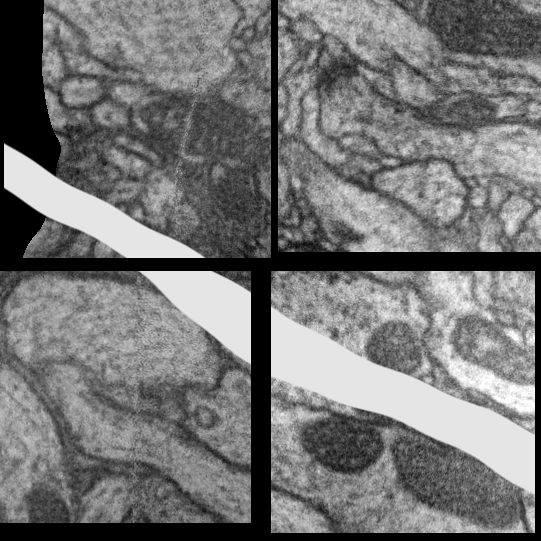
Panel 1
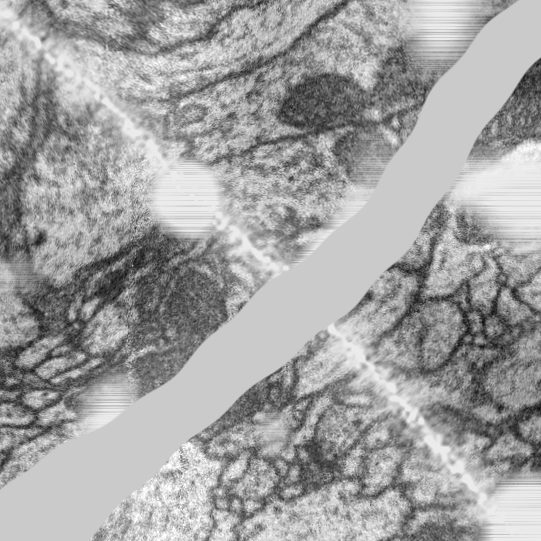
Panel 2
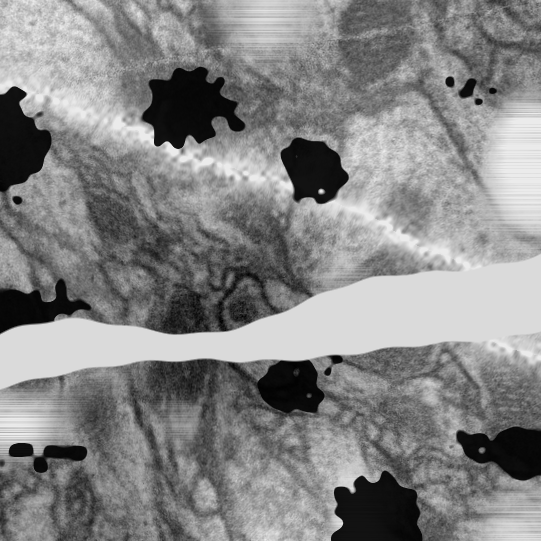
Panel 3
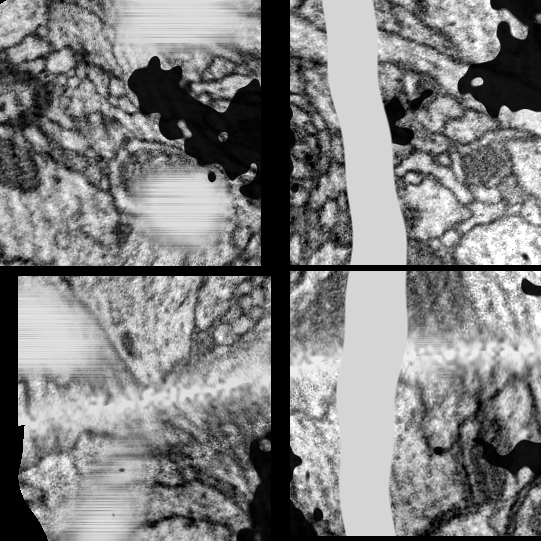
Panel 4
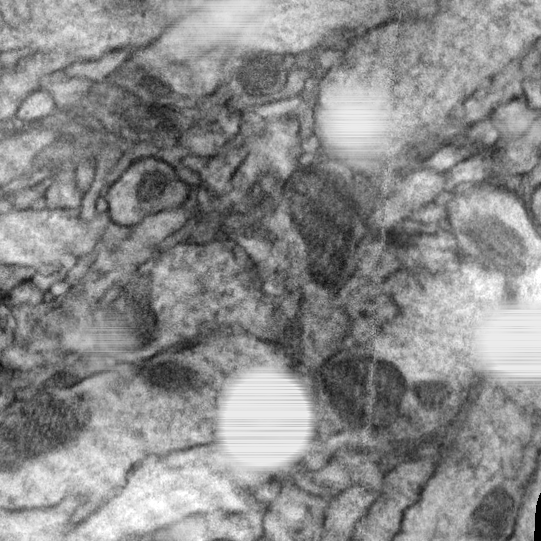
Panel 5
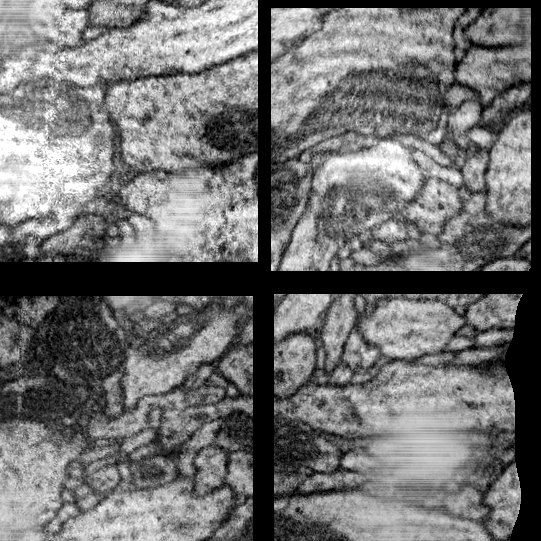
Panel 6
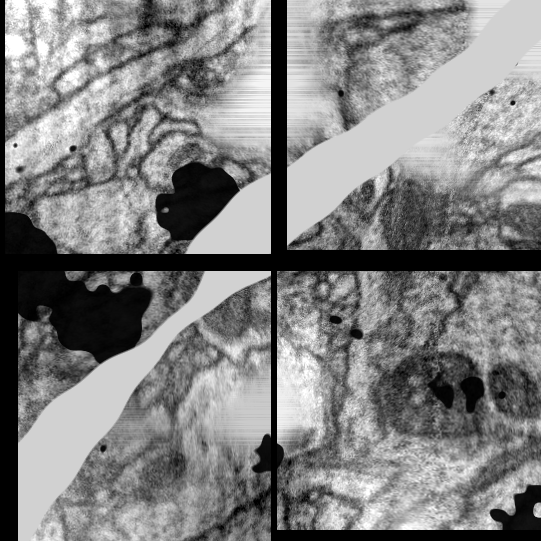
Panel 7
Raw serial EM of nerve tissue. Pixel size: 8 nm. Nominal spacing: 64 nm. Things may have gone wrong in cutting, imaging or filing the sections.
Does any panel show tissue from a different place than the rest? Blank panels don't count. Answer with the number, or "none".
none

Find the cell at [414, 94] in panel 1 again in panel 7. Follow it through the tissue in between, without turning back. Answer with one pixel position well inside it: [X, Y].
[248, 51]

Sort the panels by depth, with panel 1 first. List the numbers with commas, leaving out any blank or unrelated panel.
1, 2, 6, 3, 5, 4, 7

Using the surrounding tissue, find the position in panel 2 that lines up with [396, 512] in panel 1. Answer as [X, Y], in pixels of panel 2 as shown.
[377, 24]

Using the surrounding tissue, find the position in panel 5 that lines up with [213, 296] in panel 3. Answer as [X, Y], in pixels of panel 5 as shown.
[174, 155]

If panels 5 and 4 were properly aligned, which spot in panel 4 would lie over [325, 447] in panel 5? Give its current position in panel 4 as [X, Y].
[173, 418]

